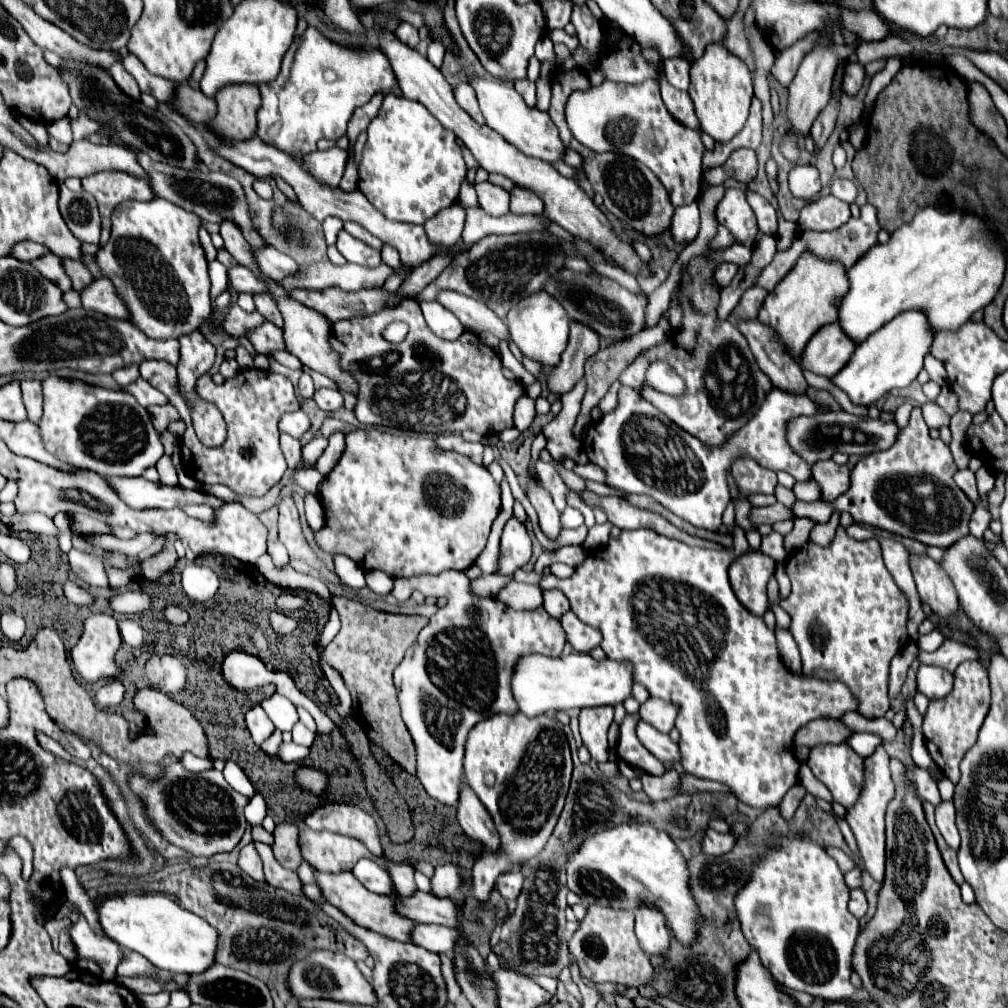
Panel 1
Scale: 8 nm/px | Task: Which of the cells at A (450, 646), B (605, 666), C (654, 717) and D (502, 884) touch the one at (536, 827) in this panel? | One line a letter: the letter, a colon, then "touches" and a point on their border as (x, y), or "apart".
A: touches (471, 730)
B: touches (535, 715)
C: apart
D: touches (504, 873)

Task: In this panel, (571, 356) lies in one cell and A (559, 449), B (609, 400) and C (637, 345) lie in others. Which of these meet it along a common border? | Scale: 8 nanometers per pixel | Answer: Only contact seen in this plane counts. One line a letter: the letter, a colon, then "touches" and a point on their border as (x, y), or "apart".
A: touches (572, 387)
B: apart
C: touches (587, 359)

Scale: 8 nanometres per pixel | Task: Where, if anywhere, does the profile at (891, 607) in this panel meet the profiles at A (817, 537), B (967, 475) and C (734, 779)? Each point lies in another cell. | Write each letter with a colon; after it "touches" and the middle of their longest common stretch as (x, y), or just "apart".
A: touches (827, 544)
B: apart
C: touches (837, 681)

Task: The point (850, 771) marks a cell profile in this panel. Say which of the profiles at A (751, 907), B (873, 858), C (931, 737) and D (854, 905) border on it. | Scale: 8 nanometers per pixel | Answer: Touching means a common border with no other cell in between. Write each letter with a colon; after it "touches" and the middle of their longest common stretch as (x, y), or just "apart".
A: apart
B: touches (862, 784)
C: apart
D: apart

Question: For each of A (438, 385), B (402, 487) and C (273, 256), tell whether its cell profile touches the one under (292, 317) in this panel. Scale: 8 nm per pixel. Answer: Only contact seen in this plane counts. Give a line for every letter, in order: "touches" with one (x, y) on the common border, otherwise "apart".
A: touches (338, 360)
B: apart
C: touches (271, 277)

